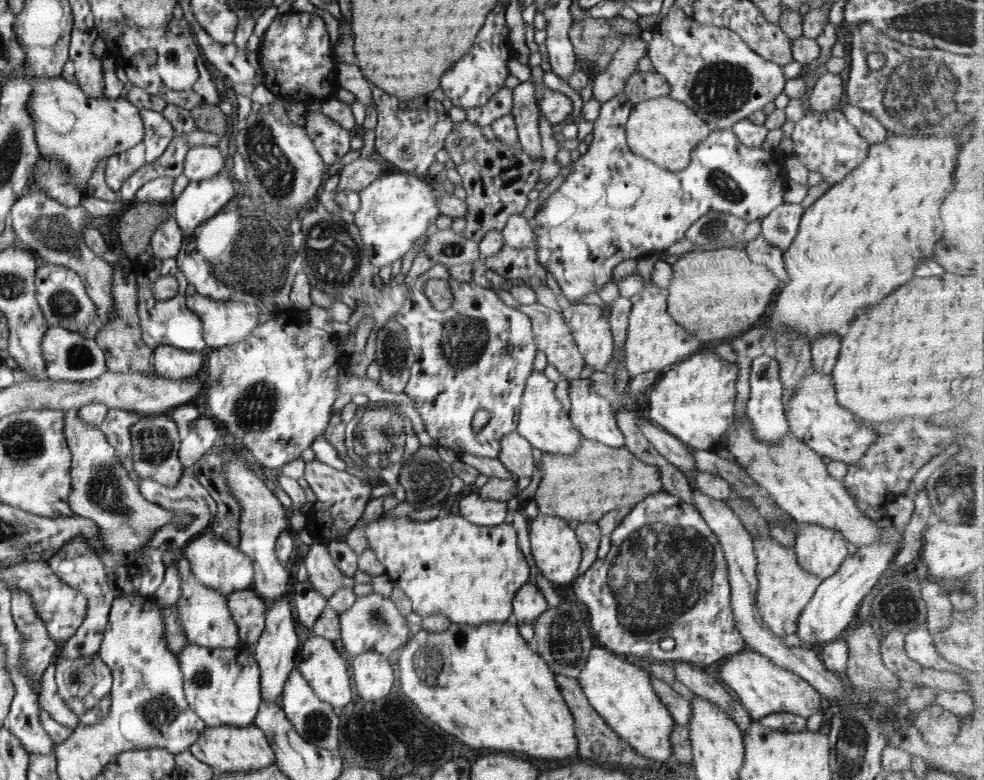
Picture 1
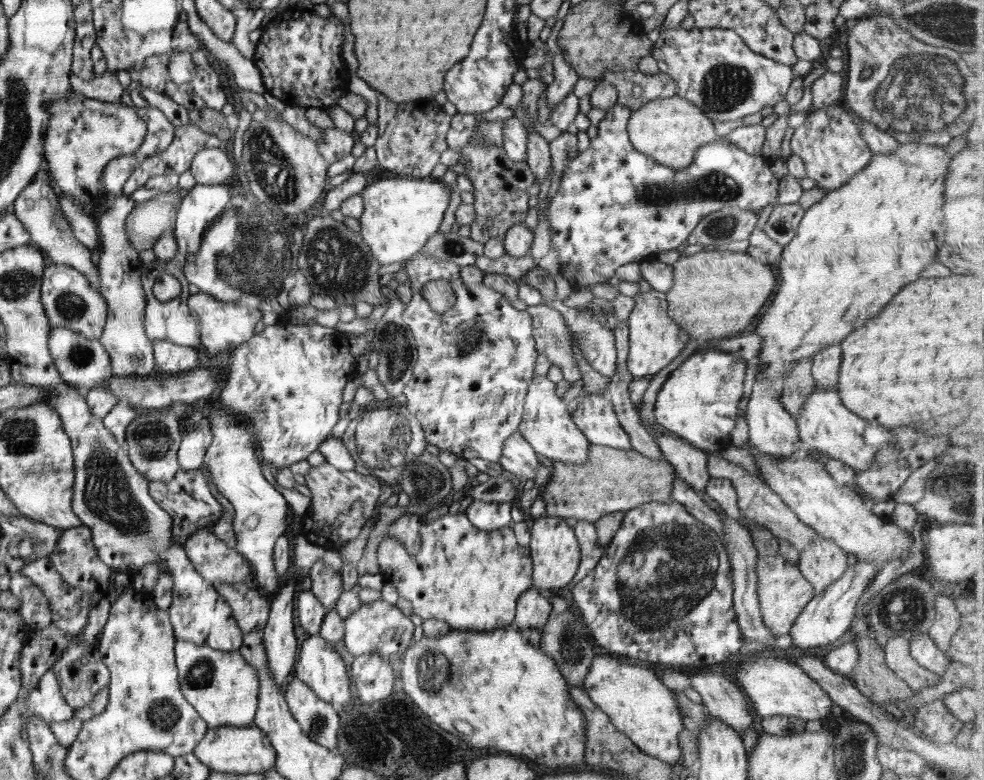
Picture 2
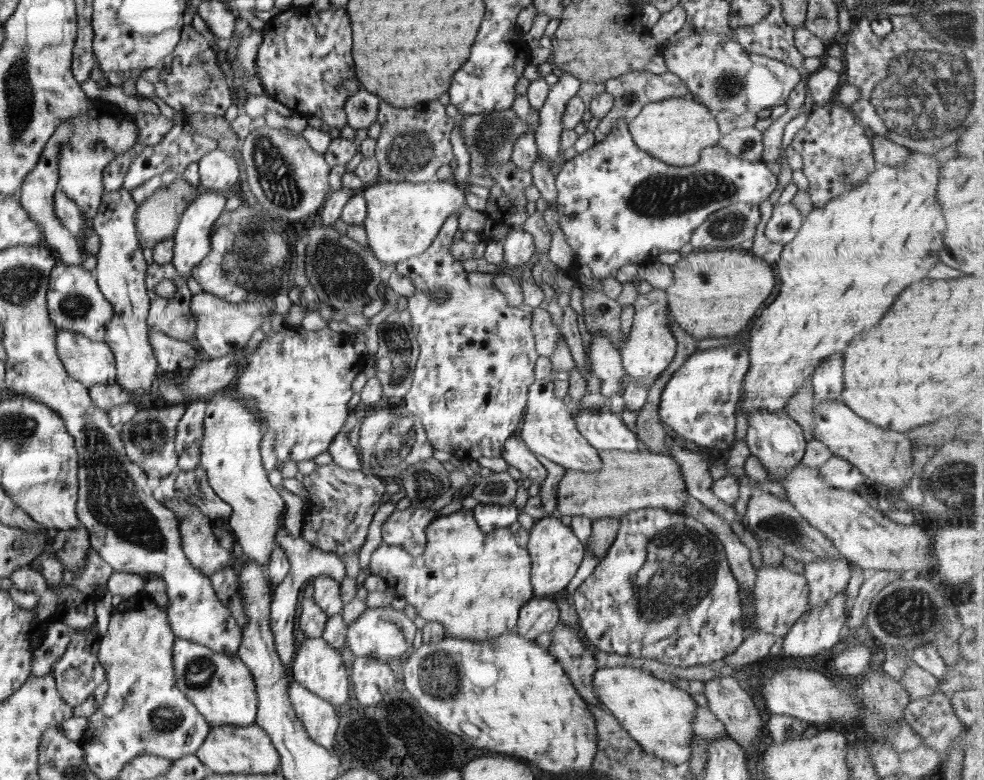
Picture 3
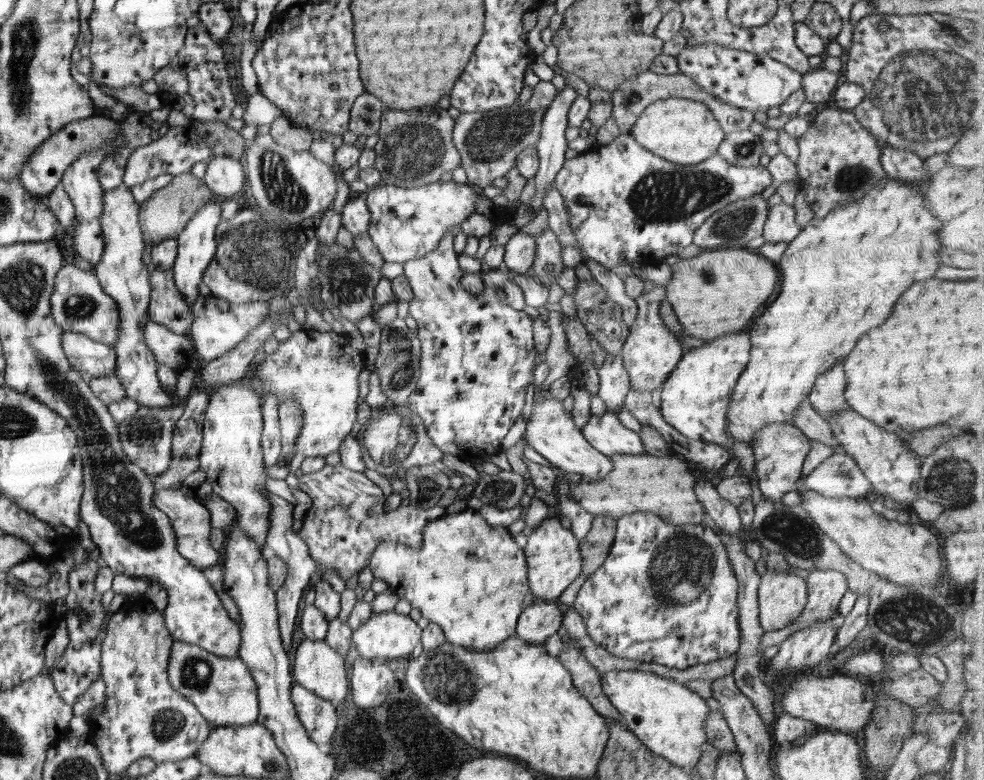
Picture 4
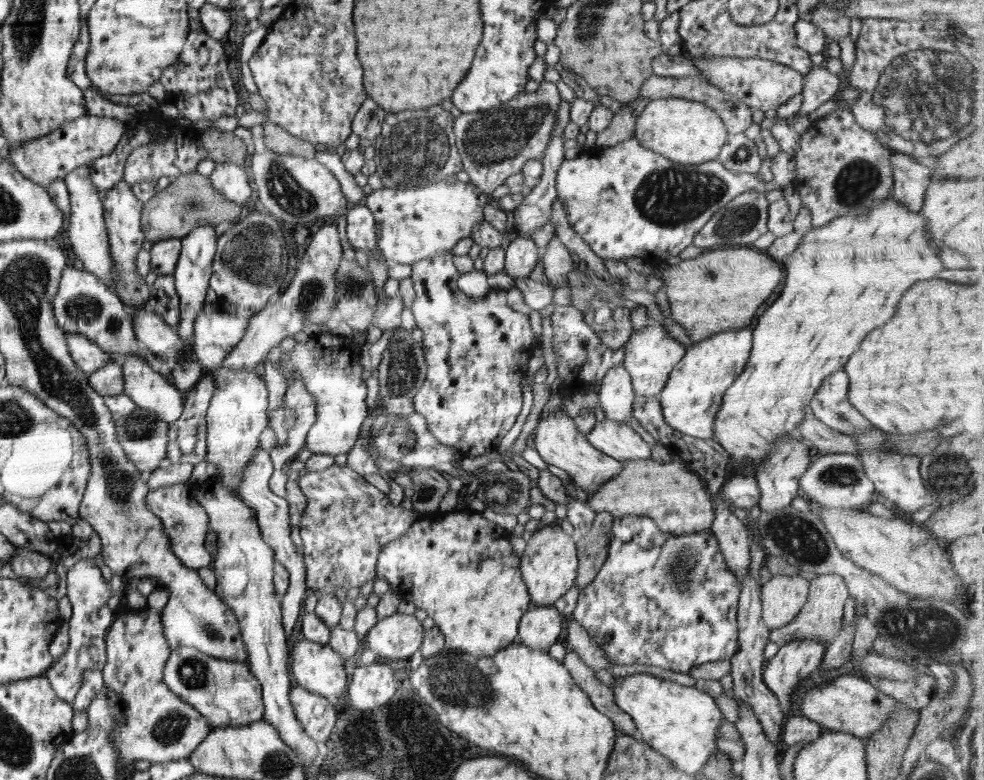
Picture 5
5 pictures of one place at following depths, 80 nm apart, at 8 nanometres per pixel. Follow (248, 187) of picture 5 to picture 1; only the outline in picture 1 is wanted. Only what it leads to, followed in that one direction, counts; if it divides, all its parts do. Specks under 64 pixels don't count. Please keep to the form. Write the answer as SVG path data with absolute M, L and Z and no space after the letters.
M217 146L194 147L187 152L183 174L189 181L202 182L202 180L210 180L209 178L215 174L221 173L227 163L230 161L222 159Z

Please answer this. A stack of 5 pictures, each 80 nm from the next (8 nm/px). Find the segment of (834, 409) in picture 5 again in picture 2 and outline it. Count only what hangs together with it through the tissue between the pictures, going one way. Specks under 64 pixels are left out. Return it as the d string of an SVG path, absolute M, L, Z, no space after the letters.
M828 346L824 350L819 350L812 360L811 375L816 387L836 389L838 368L840 368L840 346Z

